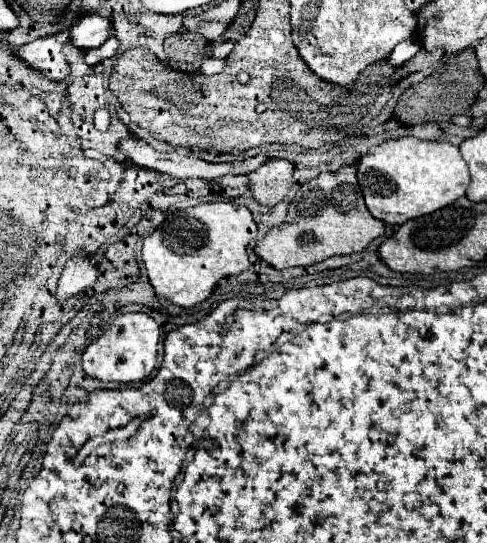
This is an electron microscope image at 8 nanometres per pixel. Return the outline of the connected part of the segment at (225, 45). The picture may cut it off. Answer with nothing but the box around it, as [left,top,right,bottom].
[211,40,235,58]

